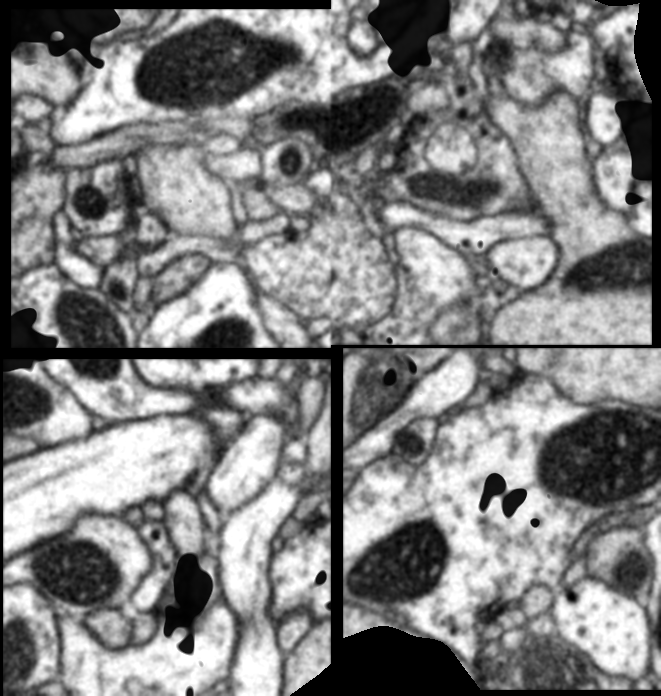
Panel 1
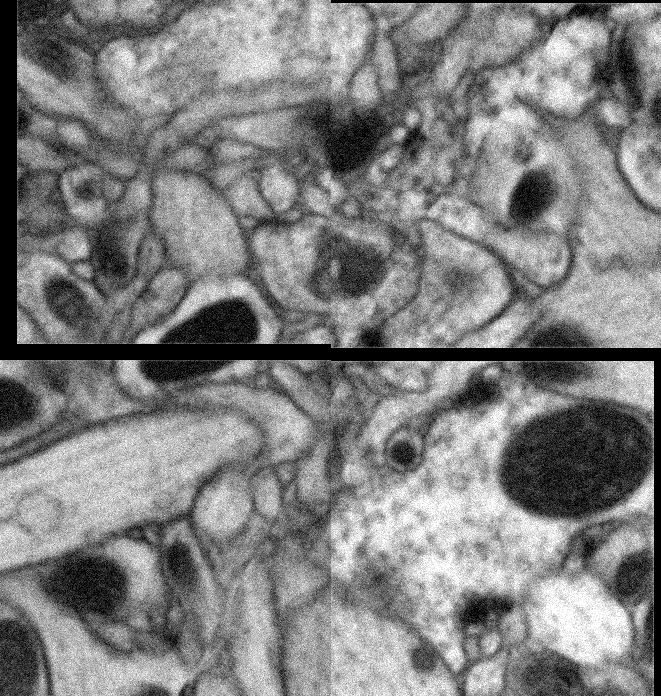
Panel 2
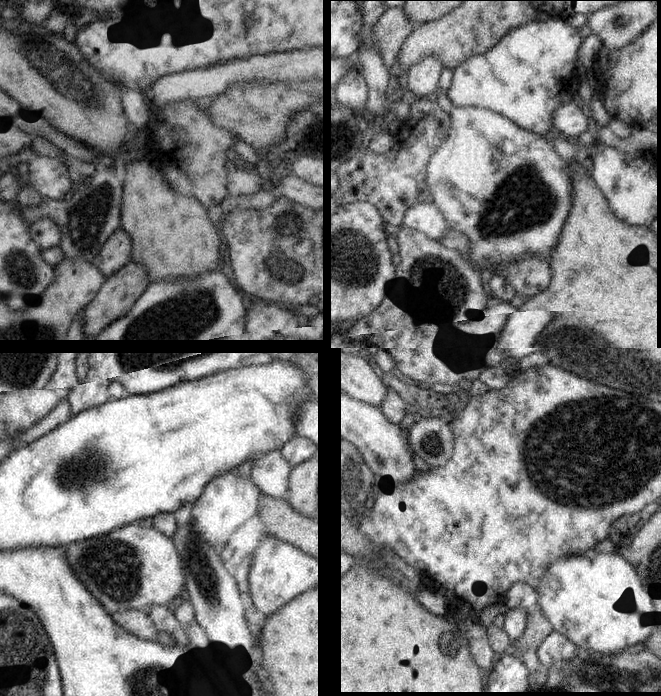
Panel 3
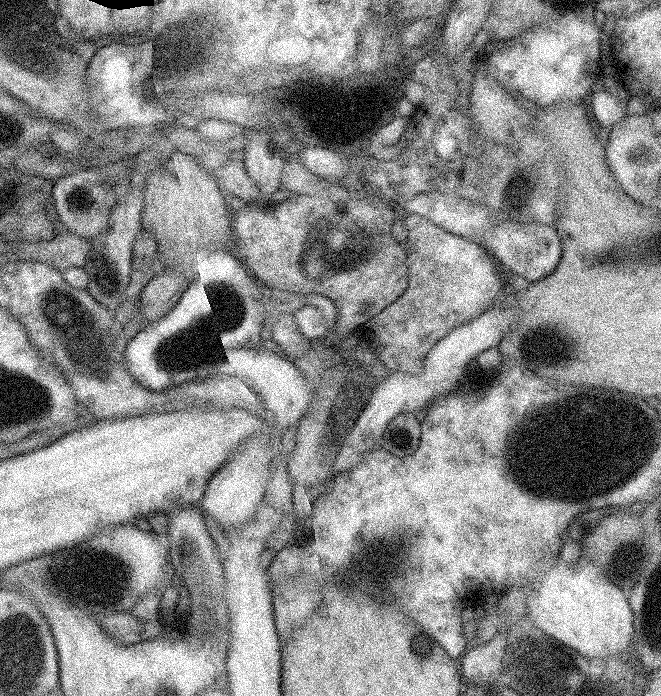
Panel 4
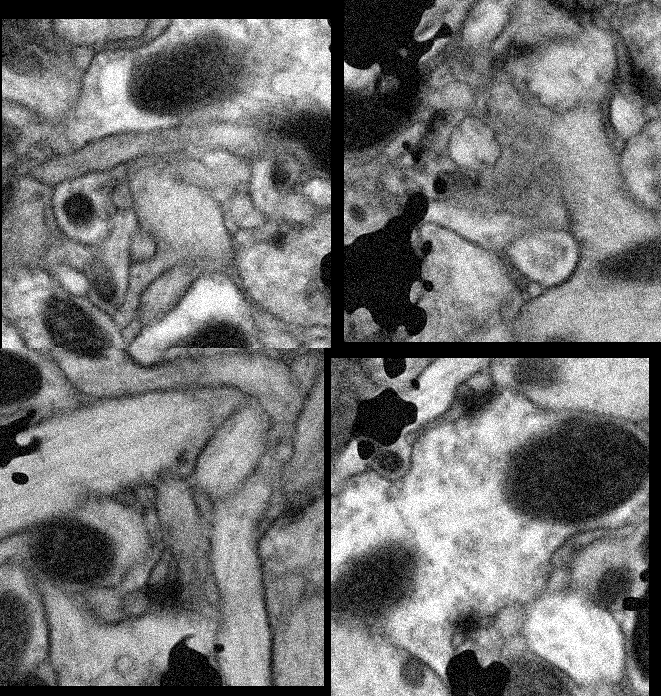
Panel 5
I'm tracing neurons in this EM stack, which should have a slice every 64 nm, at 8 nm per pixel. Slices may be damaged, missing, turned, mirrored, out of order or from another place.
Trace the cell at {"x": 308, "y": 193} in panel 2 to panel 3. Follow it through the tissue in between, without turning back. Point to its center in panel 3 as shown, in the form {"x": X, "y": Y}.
{"x": 291, "y": 187}

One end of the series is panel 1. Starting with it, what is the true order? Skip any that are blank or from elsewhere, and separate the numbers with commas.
1, 5, 4, 2, 3

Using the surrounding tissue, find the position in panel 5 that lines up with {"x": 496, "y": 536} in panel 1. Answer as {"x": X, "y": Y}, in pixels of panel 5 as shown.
{"x": 472, "y": 552}

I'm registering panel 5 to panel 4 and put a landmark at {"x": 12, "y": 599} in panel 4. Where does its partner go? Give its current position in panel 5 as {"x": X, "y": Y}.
{"x": 2, "y": 576}

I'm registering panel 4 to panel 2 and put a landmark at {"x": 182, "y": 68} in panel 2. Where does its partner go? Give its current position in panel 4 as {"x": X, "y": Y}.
{"x": 169, "y": 49}

